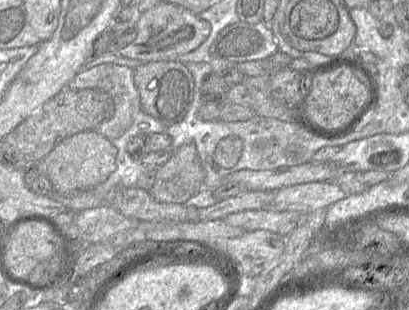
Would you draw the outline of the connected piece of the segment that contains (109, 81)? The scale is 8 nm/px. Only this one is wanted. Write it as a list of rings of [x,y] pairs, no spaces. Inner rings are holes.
[[[103,63],[89,69],[82,69],[70,81],[68,87],[72,89],[100,89],[111,96],[115,104],[113,116],[93,129],[108,139],[115,139],[123,135],[141,111],[139,92],[134,84],[133,69],[127,66]]]

